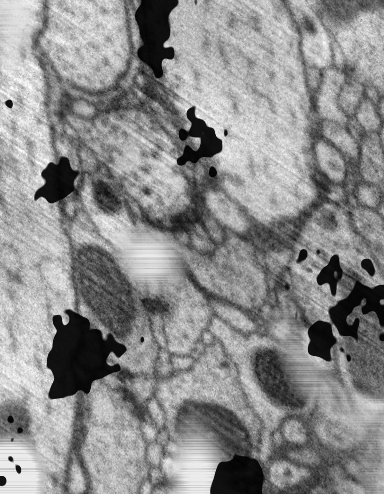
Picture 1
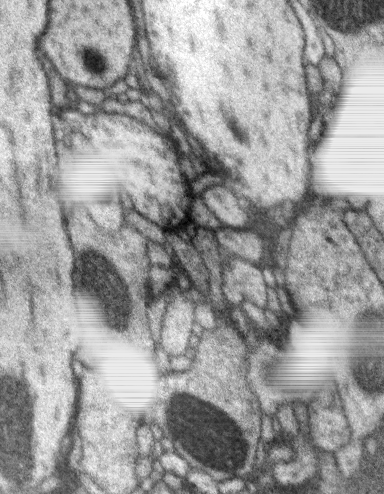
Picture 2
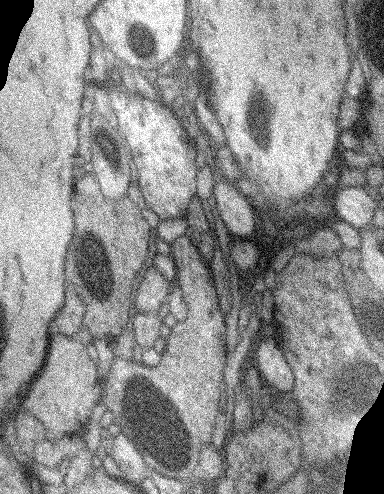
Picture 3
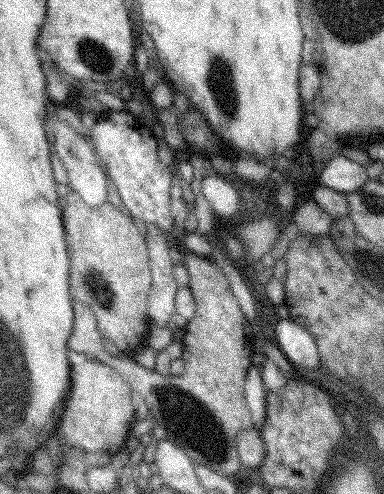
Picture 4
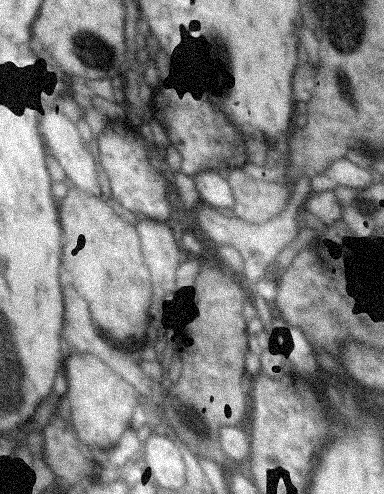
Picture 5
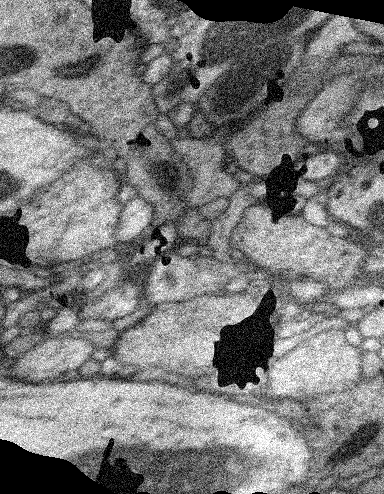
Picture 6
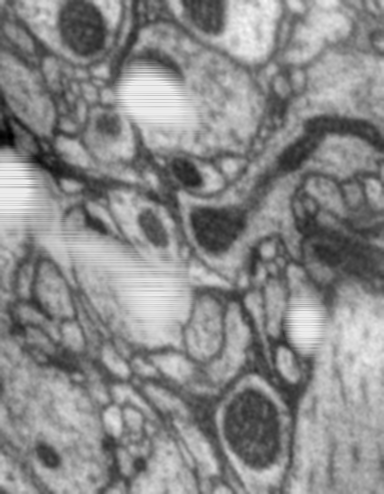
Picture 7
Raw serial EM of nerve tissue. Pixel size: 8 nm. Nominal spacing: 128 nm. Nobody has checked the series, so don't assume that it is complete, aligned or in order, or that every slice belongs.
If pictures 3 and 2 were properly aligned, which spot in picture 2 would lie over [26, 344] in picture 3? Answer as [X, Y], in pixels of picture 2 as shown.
[53, 380]

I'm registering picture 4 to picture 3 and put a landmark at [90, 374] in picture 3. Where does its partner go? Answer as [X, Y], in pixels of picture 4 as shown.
[122, 394]

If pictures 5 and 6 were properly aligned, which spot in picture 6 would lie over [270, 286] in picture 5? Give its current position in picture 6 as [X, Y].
[245, 178]

